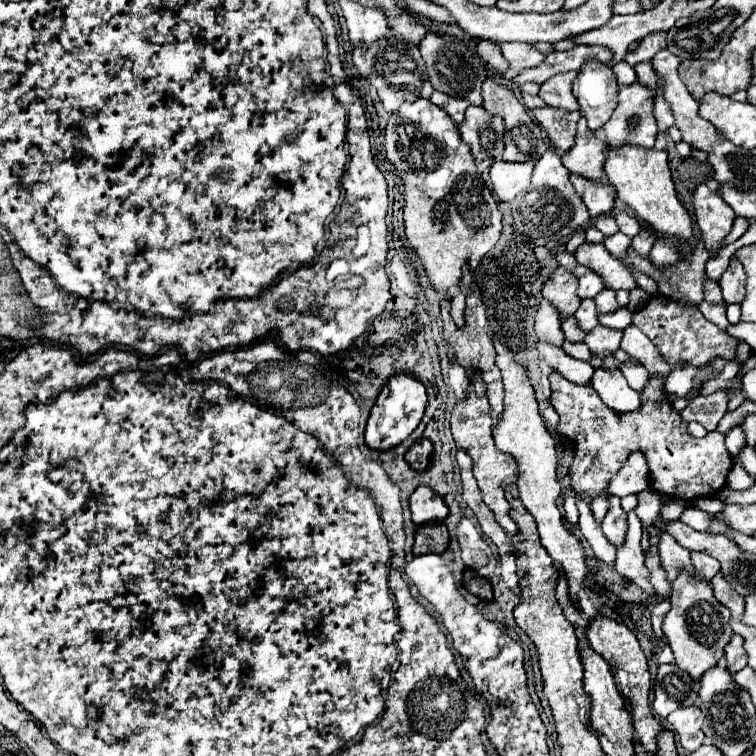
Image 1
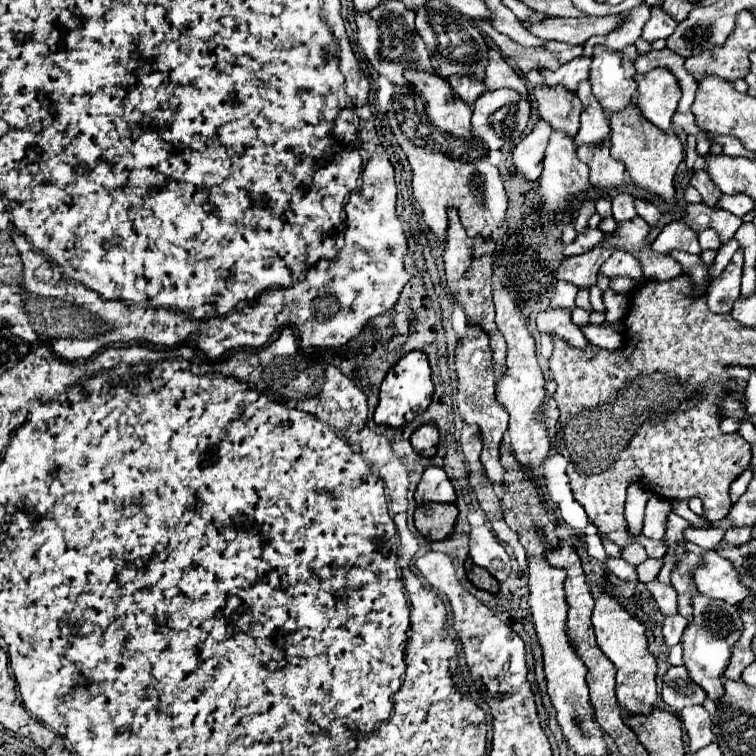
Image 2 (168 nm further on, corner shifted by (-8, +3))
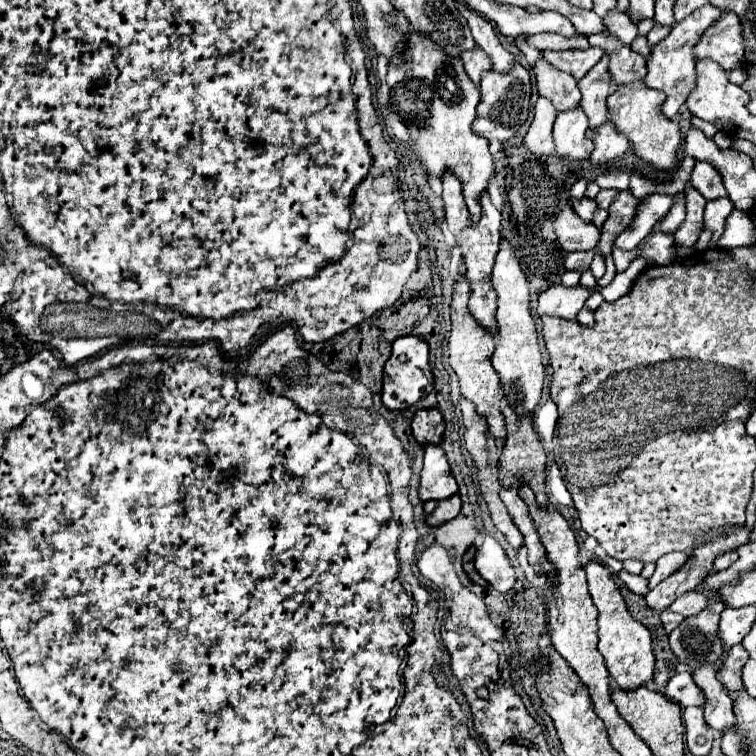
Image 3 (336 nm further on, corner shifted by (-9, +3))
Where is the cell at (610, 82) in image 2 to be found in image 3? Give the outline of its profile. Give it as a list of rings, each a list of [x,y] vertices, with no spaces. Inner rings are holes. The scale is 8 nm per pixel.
[[[591,34],[589,44],[603,48],[603,52],[609,56],[609,74],[611,74],[613,86],[625,86],[645,78],[645,72],[647,72],[645,58],[633,52],[629,46],[621,44],[617,36]]]

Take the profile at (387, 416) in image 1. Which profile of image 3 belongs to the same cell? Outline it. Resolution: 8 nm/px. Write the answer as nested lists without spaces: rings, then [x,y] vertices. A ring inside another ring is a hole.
[[[401,336],[397,342],[393,342],[391,358],[385,364],[383,374],[383,406],[389,410],[405,410],[413,406],[419,398],[427,396],[433,390],[433,374],[429,368],[429,346],[425,340],[417,336]]]

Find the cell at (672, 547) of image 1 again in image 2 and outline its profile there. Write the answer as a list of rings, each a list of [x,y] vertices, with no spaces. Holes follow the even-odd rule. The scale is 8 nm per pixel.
[[[712,550],[704,554],[704,560],[706,564],[702,568],[696,568],[694,572],[694,582],[704,596],[718,598],[736,606],[748,594],[752,594],[750,588],[742,584],[740,574],[730,560],[722,558],[718,552]]]

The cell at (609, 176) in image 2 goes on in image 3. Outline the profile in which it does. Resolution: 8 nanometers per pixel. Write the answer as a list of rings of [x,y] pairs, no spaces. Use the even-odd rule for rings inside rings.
[[[605,122],[597,130],[595,128],[587,130],[587,138],[593,140],[595,144],[595,150],[591,154],[593,164],[609,164],[621,158],[629,148],[629,142],[625,140],[625,136],[617,136],[617,130],[613,128],[611,122]]]

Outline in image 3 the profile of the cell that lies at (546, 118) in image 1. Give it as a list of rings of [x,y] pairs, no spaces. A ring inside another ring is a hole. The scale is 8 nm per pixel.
[[[541,58],[535,68],[535,78],[537,78],[537,88],[539,96],[547,98],[557,112],[573,110],[581,102],[581,92],[577,88],[577,80],[569,76],[567,72],[561,72],[557,68],[549,68],[549,64]]]

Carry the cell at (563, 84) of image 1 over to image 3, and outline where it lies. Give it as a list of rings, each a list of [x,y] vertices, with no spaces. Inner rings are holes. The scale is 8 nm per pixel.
[[[587,48],[587,50],[565,50],[565,52],[543,52],[543,58],[555,66],[557,70],[563,70],[571,74],[575,80],[581,80],[599,60],[603,52],[601,48]]]

